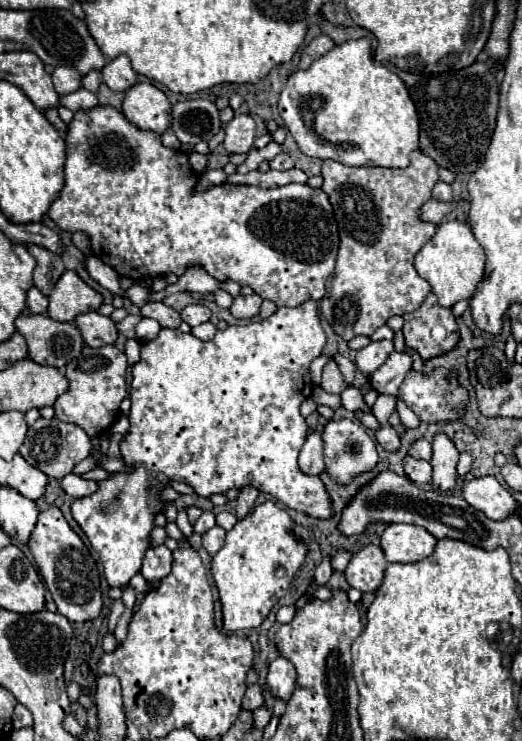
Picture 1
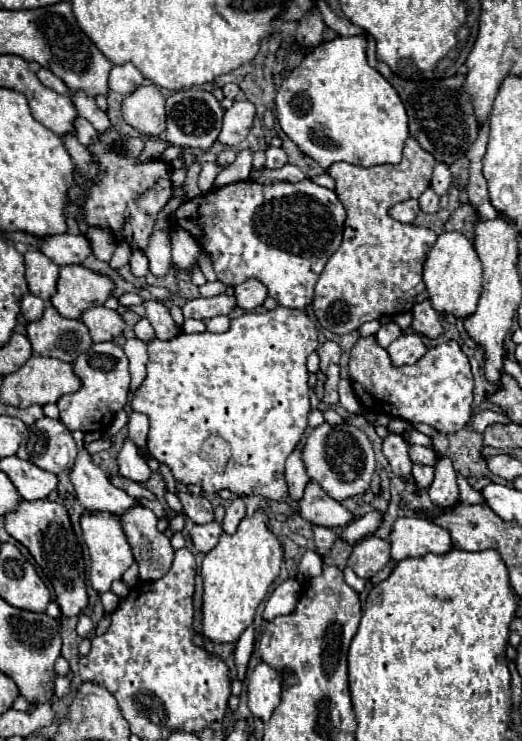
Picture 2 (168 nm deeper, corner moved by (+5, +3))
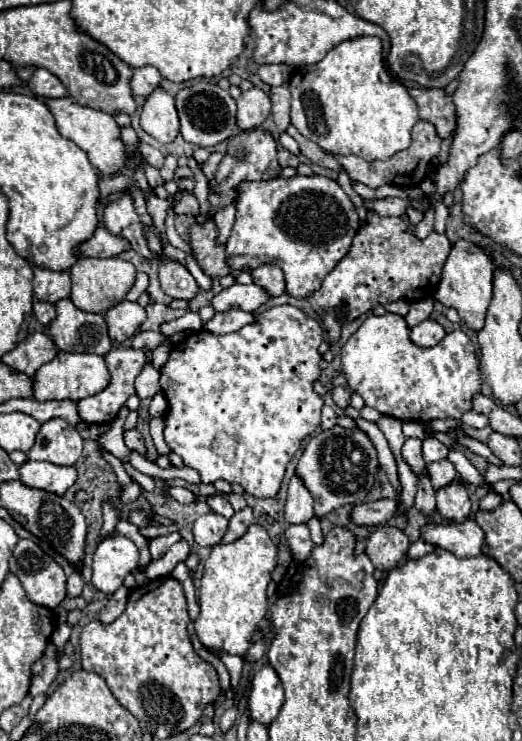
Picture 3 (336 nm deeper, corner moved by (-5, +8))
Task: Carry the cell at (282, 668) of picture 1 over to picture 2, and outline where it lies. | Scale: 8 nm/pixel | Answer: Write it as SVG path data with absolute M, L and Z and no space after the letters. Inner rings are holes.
M260 661L248 683L248 707L254 713L254 717L268 721L272 711L278 707L282 697L282 677L274 667Z

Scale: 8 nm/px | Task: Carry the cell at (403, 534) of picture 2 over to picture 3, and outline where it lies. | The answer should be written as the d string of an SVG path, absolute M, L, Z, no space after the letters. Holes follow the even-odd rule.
M474 520L462 524L428 524L422 528L422 540L432 542L460 558L480 556L484 546L484 530Z

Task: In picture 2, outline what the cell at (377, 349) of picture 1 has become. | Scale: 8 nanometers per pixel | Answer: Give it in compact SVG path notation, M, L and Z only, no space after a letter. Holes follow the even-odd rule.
M390 321L388 325L382 325L380 327L380 331L374 335L376 337L376 341L378 341L378 345L382 347L382 349L386 349L394 339L398 339L402 335L402 331L400 331L400 327L394 323L394 321Z

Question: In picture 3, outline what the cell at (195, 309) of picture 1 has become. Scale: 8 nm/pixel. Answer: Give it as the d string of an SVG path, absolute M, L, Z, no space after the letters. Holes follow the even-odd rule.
M234 284L234 286L222 290L216 296L212 300L212 306L218 312L230 310L230 308L240 308L240 310L246 310L246 312L254 312L260 306L264 306L268 302L268 298L270 298L268 292L260 286L256 286L256 284L250 284L250 286Z

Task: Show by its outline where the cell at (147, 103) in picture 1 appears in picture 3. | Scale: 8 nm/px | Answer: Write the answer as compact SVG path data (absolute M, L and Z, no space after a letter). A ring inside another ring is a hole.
M154 90L142 108L142 128L160 144L170 144L180 134L180 122L174 108L174 98L164 90Z

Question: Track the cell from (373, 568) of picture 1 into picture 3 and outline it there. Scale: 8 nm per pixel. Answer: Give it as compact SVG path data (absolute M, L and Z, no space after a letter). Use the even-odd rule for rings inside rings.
M380 526L382 530L374 530L366 542L366 554L370 556L370 560L374 562L374 566L378 570L392 570L396 568L406 552L408 552L408 546L410 546L410 540L408 536L394 528L394 526Z

